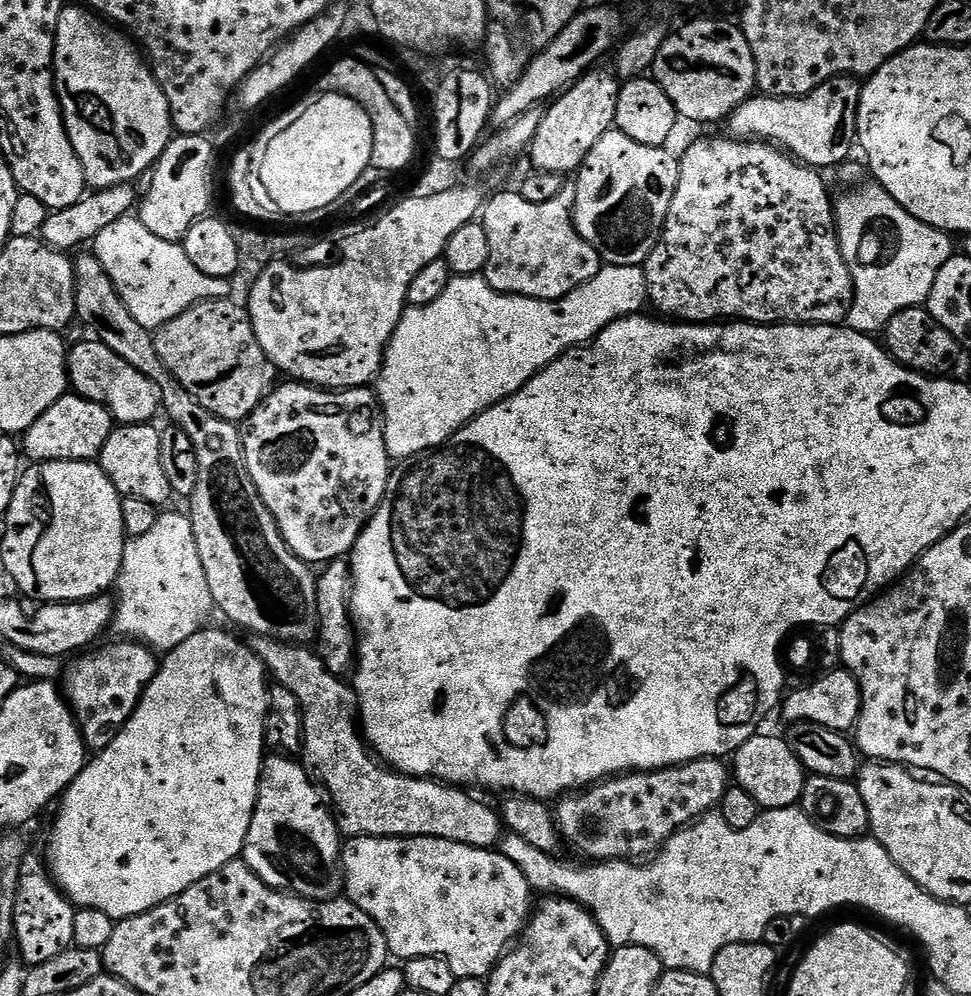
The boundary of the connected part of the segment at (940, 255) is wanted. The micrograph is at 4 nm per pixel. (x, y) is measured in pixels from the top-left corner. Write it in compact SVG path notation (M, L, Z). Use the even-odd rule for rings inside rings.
M866 182L862 185L853 187L846 191L846 193L841 199L840 197L835 201L833 207L833 216L836 219L836 234L839 238L839 246L842 250L842 256L846 261L847 269L850 270L852 278L852 304L848 311L848 319L846 321L847 327L854 329L856 332L863 332L865 334L876 334L879 333L885 325L888 324L890 318L894 314L901 312L904 309L921 307L925 305L930 294L930 290L933 289L934 279L937 277L937 272L952 259L955 250L952 244L953 237L947 233L943 232L938 228L930 227L929 224L922 223L920 219L914 218L897 200L888 192L884 187L875 182Z

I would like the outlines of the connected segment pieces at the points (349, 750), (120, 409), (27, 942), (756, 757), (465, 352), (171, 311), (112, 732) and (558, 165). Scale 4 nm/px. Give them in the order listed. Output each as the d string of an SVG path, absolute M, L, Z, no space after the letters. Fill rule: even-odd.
M256 636L250 647L258 659L264 663L267 675L275 683L294 690L300 709L304 715L304 751L302 763L308 775L322 785L334 815L345 837L353 836L425 836L426 838L446 838L450 842L462 842L475 848L495 849L502 839L502 816L488 804L475 800L471 791L460 786L445 784L431 778L403 776L393 772L381 762L368 747L361 729L358 727L358 705L356 693L343 683L322 662L311 647L288 644L285 640L269 640L267 636Z
M95 338L84 340L67 349L68 354L68 383L75 395L86 398L90 402L103 404L117 425L121 424L147 424L155 421L156 411L161 411L160 392L154 382L139 373L129 362L123 361L114 351L107 349L103 342Z
M36 854L29 855L24 861L24 875L20 878L14 906L14 948L20 951L19 959L28 966L41 964L50 962L50 958L58 958L58 954L73 947L75 940L72 939L78 936L77 911L76 905L57 888L41 857L39 860Z
M764 735L750 737L731 757L730 768L734 773L735 783L742 790L746 790L746 794L750 794L750 798L754 798L754 802L758 802L761 809L790 808L799 805L806 779L804 767L783 735Z
M604 264L601 267L600 273L594 278L590 278L590 282L586 282L581 288L574 289L574 291L566 294L560 300L535 300L525 296L508 296L505 292L494 291L483 275L453 275L450 286L446 286L445 292L437 300L430 302L430 306L422 306L421 308L405 307L404 317L398 322L398 326L392 335L392 340L388 343L388 349L384 352L384 363L380 365L380 375L375 381L374 388L378 393L380 406L384 410L384 437L386 438L386 450L389 457L393 461L399 462L401 460L409 460L411 456L418 456L422 452L430 452L433 448L440 447L455 432L462 430L471 420L479 416L481 412L485 412L498 402L510 398L518 390L522 390L522 386L526 386L526 382L530 382L530 378L534 378L534 374L538 374L547 364L557 360L563 352L568 352L572 348L578 348L582 344L589 344L606 326L613 324L615 320L621 320L624 316L639 313L643 309L640 307L648 303L646 274L643 267L639 264L634 266Z
M135 215L118 218L106 226L94 241L94 253L113 280L126 309L149 330L158 330L169 324L178 314L190 310L203 300L227 300L233 295L231 279L214 278L202 274L190 258L186 258L183 243L166 242L158 234L150 234Z
M123 638L115 642L73 659L62 676L62 691L76 716L84 742L96 754L118 738L158 671L157 653L148 645Z
M589 70L572 85L564 89L559 96L555 97L544 108L544 117L538 126L538 134L534 134L530 157L532 156L532 168L537 172L558 172L561 174L575 173L583 166L584 160L598 146L598 138L613 131L618 110L618 94L620 93L621 81L611 71Z

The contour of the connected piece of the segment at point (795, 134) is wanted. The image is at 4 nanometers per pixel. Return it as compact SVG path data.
M835 76L805 96L756 94L739 104L727 117L727 131L738 140L763 140L774 144L809 168L832 170L853 155L861 87L859 79Z

